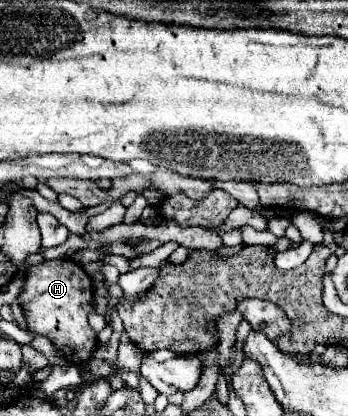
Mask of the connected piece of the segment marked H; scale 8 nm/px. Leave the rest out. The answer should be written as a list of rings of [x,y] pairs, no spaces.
[[[71,259],[45,261],[25,275],[25,285],[17,299],[29,333],[47,337],[69,363],[79,365],[91,359],[97,349],[97,335],[87,323],[87,315],[93,311],[93,281],[79,265]]]

